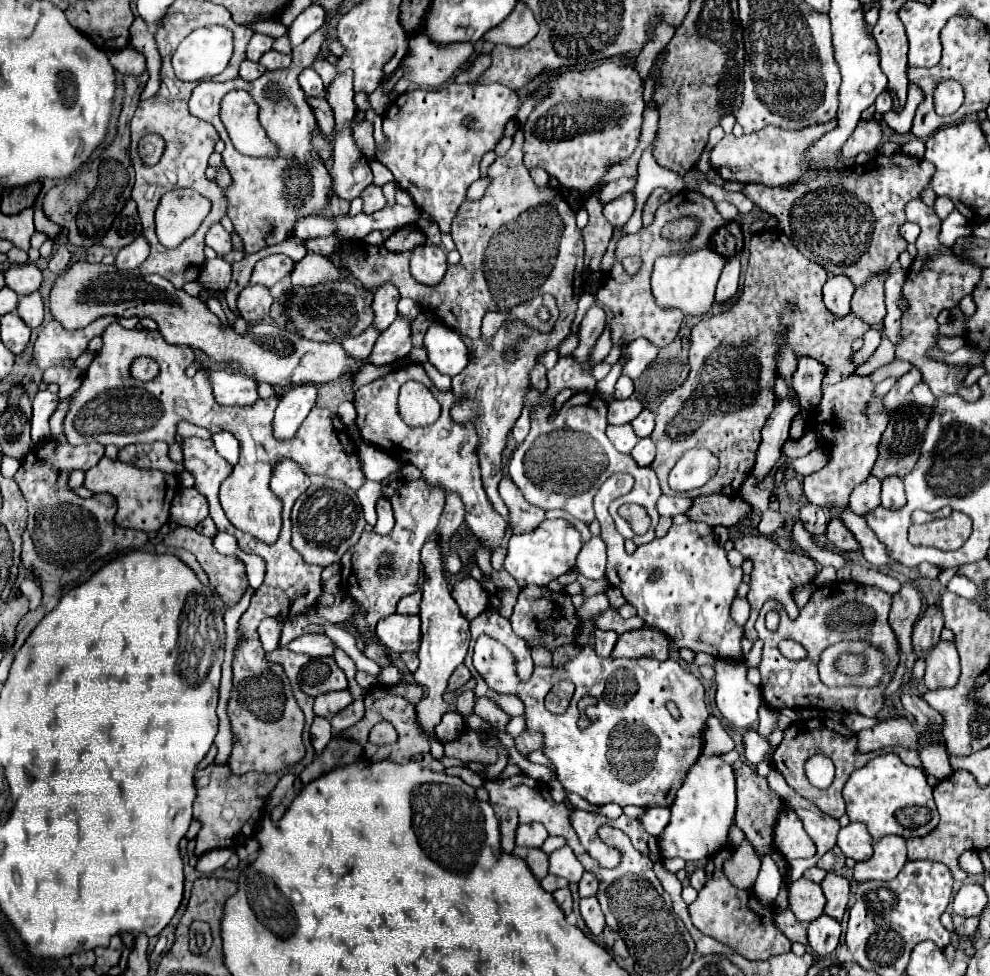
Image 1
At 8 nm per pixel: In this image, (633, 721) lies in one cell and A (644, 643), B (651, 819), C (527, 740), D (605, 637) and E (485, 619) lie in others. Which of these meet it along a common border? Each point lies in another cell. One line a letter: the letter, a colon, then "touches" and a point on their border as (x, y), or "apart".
A: touches (639, 658)
B: touches (658, 806)
C: touches (543, 736)
D: touches (597, 654)
E: touches (511, 653)

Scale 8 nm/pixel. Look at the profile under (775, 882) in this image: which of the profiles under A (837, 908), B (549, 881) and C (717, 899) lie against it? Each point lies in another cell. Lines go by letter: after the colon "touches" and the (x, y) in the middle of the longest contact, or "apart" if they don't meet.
A: apart
B: apart
C: touches (759, 901)

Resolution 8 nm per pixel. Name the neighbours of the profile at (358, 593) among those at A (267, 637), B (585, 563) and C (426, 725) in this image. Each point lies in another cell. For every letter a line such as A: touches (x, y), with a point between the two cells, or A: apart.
A: apart
B: apart
C: touches (421, 549)

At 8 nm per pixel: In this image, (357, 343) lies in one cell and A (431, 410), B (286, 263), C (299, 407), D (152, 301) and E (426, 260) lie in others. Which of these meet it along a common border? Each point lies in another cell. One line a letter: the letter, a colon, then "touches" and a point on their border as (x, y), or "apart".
A: apart
B: apart
C: apart
D: touches (349, 355)
E: apart

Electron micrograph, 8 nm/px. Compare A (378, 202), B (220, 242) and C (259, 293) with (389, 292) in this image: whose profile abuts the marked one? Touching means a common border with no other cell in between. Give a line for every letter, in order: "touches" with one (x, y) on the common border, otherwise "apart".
A: apart
B: apart
C: apart

